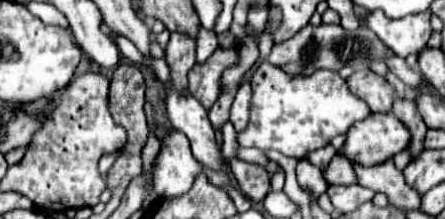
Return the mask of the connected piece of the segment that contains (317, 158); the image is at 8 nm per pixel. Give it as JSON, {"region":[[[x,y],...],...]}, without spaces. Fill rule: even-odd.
{"region":[[[328,145],[324,149],[316,149],[316,151],[308,153],[306,159],[310,159],[314,165],[327,165],[334,155],[336,155],[336,149],[332,145]]]}

